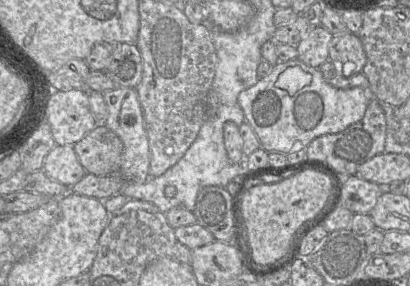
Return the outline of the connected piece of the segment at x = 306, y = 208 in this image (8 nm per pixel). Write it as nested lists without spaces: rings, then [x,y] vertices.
[[[305,170],[274,184],[259,184],[241,198],[240,210],[245,227],[249,259],[255,266],[275,263],[288,250],[295,230],[311,220],[327,203],[329,178],[314,170]]]

